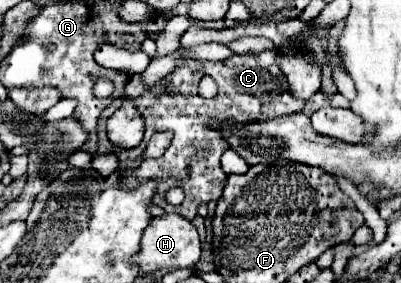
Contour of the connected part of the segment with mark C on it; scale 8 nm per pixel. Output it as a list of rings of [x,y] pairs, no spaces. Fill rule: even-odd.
[[[264,50],[258,54],[250,52],[250,54],[242,54],[242,56],[232,54],[224,62],[180,60],[176,70],[172,74],[164,76],[154,86],[144,86],[142,74],[132,74],[132,80],[128,80],[126,96],[132,98],[138,104],[140,112],[144,114],[146,134],[144,134],[142,144],[136,146],[134,150],[120,150],[108,142],[106,120],[120,108],[120,100],[114,100],[108,108],[104,108],[104,112],[100,114],[100,120],[98,120],[98,126],[96,126],[98,150],[96,150],[96,154],[108,152],[108,154],[118,156],[118,162],[120,162],[118,172],[120,172],[120,180],[124,180],[124,184],[140,184],[140,180],[156,180],[158,186],[156,186],[156,196],[152,198],[152,202],[156,206],[164,208],[164,212],[180,214],[186,220],[192,220],[196,216],[198,204],[218,200],[222,196],[222,190],[224,190],[224,184],[228,178],[224,174],[224,170],[220,168],[220,156],[228,150],[228,144],[220,130],[204,128],[204,124],[208,120],[220,120],[220,122],[234,120],[234,124],[248,124],[248,120],[270,120],[276,116],[300,112],[304,108],[304,102],[296,100],[288,92],[286,78],[276,62],[274,50]],[[206,74],[218,84],[218,96],[212,100],[200,98],[196,92],[198,82]],[[164,128],[174,130],[174,142],[170,144],[170,148],[164,152],[162,158],[156,158],[156,160],[146,158],[146,160],[142,160],[142,166],[138,170],[130,170],[128,166],[124,166],[124,162],[132,162],[138,156],[142,156],[150,136]],[[172,186],[180,186],[186,192],[186,198],[180,206],[172,206],[164,200],[164,194]]]

